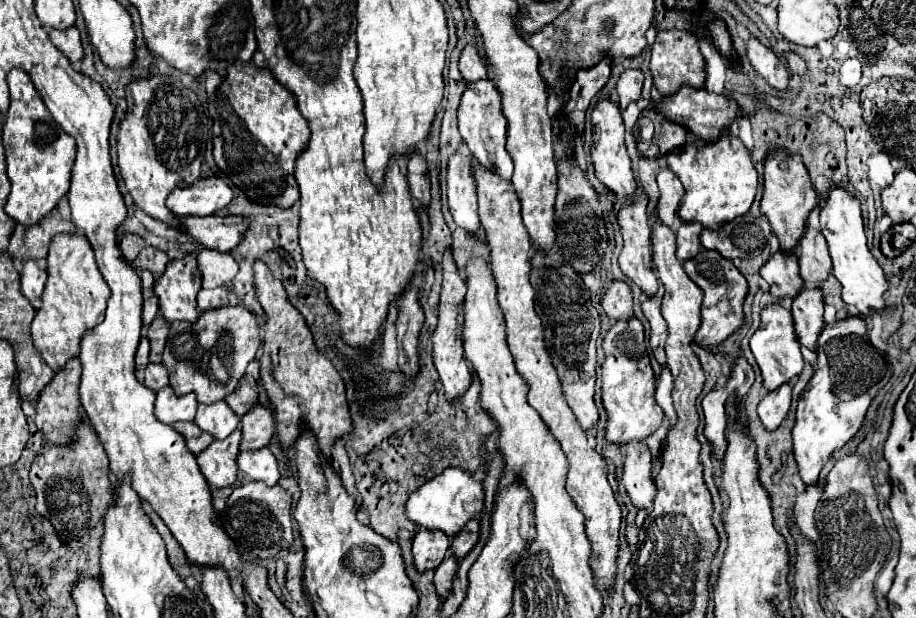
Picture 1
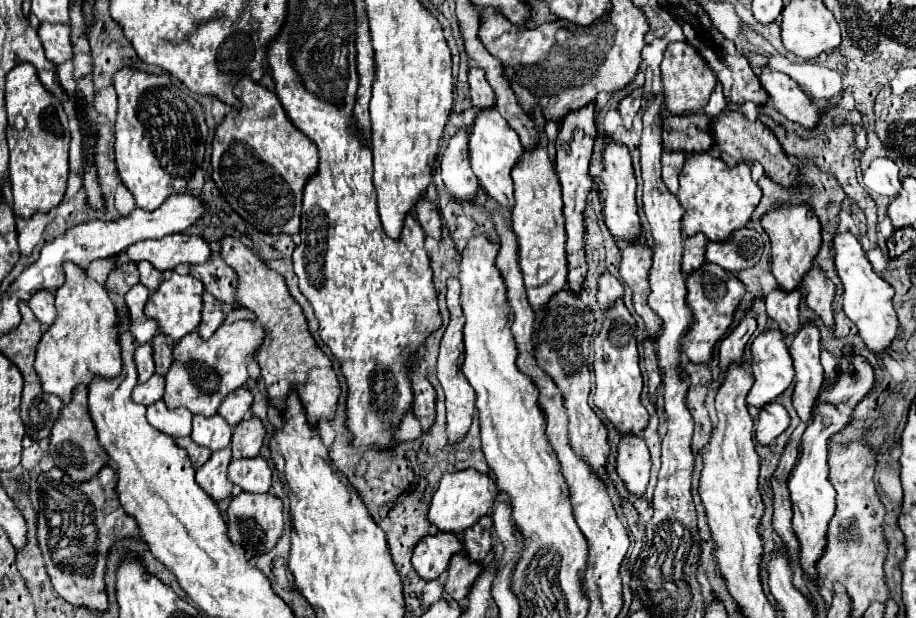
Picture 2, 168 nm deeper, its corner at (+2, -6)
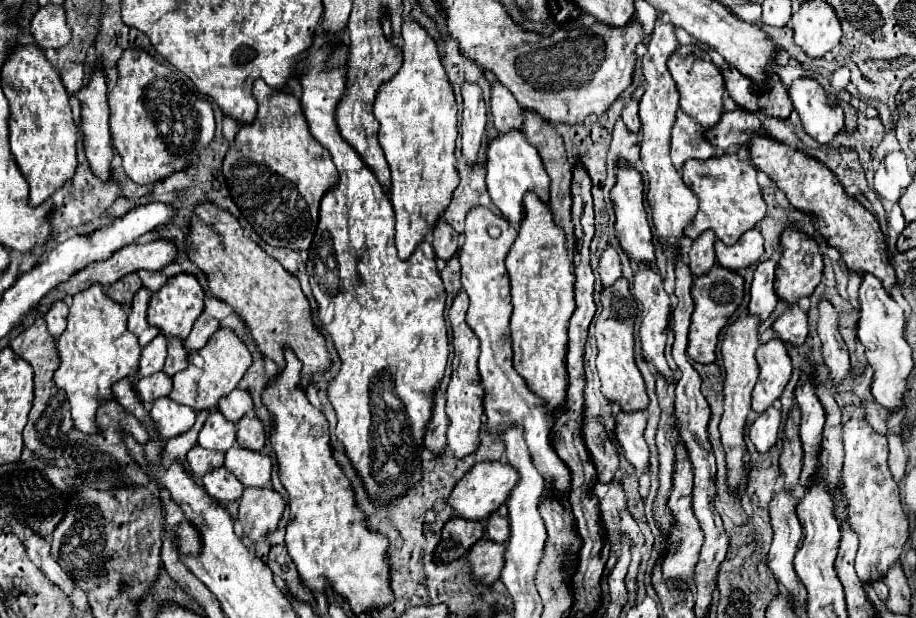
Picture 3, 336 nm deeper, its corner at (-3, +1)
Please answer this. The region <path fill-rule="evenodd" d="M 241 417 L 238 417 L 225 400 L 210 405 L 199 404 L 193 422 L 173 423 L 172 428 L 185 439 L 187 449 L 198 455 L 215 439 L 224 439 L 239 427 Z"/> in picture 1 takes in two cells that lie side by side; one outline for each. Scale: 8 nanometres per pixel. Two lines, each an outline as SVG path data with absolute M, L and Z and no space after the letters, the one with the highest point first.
M220 400L210 405L199 404L193 423L215 439L224 439L240 426L241 417L230 409L225 400Z
M193 422L173 423L172 428L184 437L187 449L194 455L204 451L215 440L214 436L210 436L210 433L199 429L198 425Z

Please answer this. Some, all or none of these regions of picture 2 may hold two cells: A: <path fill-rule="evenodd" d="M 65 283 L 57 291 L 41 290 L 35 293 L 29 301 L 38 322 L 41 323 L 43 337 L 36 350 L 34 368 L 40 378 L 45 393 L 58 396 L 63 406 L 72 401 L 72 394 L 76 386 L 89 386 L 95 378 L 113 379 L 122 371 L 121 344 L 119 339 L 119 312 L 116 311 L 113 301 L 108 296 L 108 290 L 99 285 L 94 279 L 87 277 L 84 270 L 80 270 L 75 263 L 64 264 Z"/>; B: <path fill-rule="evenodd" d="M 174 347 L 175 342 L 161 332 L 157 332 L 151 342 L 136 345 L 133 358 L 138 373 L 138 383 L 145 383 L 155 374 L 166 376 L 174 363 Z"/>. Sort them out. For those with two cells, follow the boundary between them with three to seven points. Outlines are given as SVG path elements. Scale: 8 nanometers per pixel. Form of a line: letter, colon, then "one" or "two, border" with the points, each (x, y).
A: two, border (55, 292), (54, 305), (56, 316), (52, 324), (44, 329)
B: two, border (151, 342), (152, 358), (155, 373)

